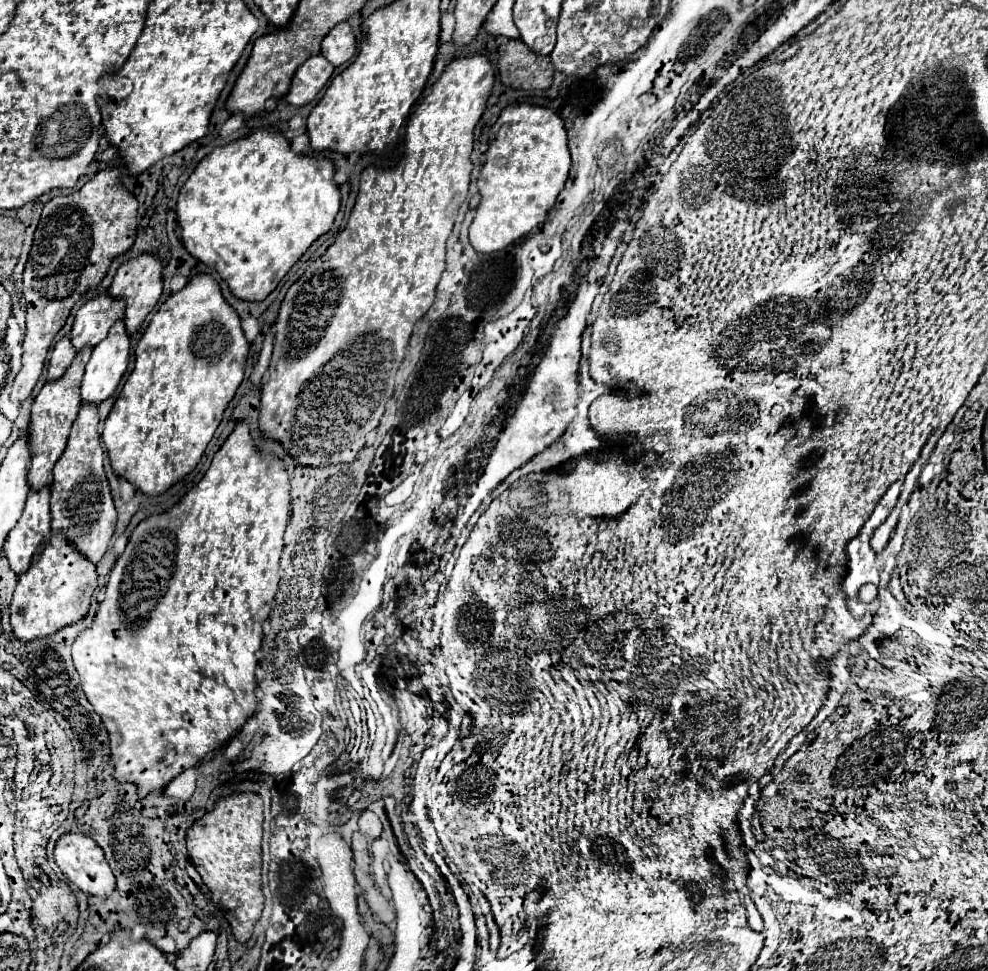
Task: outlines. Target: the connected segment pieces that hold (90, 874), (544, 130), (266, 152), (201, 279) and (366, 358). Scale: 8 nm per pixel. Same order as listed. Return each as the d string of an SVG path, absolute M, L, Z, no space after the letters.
M65 833L61 835L61 839L57 841L55 847L55 861L59 865L59 869L63 871L63 875L75 883L83 893L87 895L97 895L97 897L109 897L115 889L115 877L111 873L109 863L105 861L103 851L97 847L97 843L83 835L83 833Z
M525 103L511 105L501 111L497 123L491 127L489 149L485 155L487 155L487 161L477 181L481 203L469 227L469 243L479 253L495 253L505 249L519 237L527 235L539 223L543 223L547 211L555 205L557 195L561 193L571 169L571 157L567 149L567 133L563 127L563 119L547 107L533 107Z
M257 129L245 139L217 147L197 165L193 175L181 187L177 199L181 241L197 261L225 279L233 297L243 301L263 301L313 241L333 227L339 213L339 187L333 183L333 173L335 169L329 159L297 155L277 129Z
M197 275L193 279L189 279L189 283L175 295L171 295L161 307L159 311L153 315L147 331L143 333L137 349L135 349L135 369L133 373L129 375L127 383L123 385L121 389L121 395L119 399L115 401L107 421L105 421L105 431L103 431L103 443L107 447L107 455L109 455L109 463L111 463L111 469L115 471L115 475L123 477L125 481L129 481L139 493L147 495L147 497L155 497L155 495L161 495L165 493L167 489L171 489L177 481L181 481L185 475L189 475L197 463L201 461L201 455L203 451L207 449L209 441L213 439L213 433L215 429L219 427L221 419L223 419L223 413L229 405L229 401L235 397L241 381L243 381L243 375L245 375L245 361L247 361L247 353L249 353L249 343L241 331L241 321L239 321L239 315L233 311L233 307L227 305L227 301L223 299L221 295L221 289L219 289L219 283L211 277L211 275Z
M477 53L465 59L453 59L445 71L441 73L441 77L435 81L435 85L431 87L431 93L423 99L423 103L415 109L415 113L411 115L411 119L407 121L407 129L405 129L405 153L401 155L401 161L393 167L367 167L361 175L361 187L359 187L359 195L355 201L355 207L351 211L349 223L347 227L339 233L339 237L335 239L335 243L327 249L327 253L313 261L309 265L309 269L303 273L303 277L293 283L281 303L277 321L275 321L275 343L273 343L273 357L267 369L267 377L263 381L261 387L261 407L259 407L259 429L267 439L273 439L277 443L283 445L283 449L297 461L297 465L303 467L317 467L317 451L319 453L327 453L331 449L331 453L335 455L335 449L339 447L339 451L349 449L349 445L355 443L355 453L353 453L353 461L359 453L359 449L365 447L365 435L369 431L373 431L379 425L381 415L385 413L385 403L391 399L393 395L393 387L395 387L395 373L399 369L399 363L405 355L405 347L409 345L409 337L413 333L415 323L429 311L429 307L433 305L435 299L435 287L441 279L441 273L445 269L445 243L451 235L457 211L461 207L461 203L465 201L467 193L469 193L469 183L471 183L471 171L473 171L473 163L469 161L471 151L473 151L473 129L477 125L477 121L483 115L487 97L491 95L491 87L493 87L493 69L489 63L487 53Z

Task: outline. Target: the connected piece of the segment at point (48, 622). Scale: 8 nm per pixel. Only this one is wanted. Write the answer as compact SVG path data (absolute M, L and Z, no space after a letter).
M53 533L47 547L43 549L43 553L35 557L29 571L25 571L17 581L13 601L11 601L11 627L13 627L15 637L23 643L31 643L31 641L37 641L43 637L51 637L57 631L61 631L63 627L69 627L69 625L81 621L89 611L89 599L91 599L95 587L97 587L95 565L85 561L77 551L73 551L73 545L69 545L65 541L65 537Z

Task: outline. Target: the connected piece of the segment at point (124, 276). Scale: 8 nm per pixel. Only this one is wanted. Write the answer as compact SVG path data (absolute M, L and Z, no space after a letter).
M139 255L137 259L125 263L119 267L113 285L109 289L109 297L115 299L125 299L127 303L127 311L125 311L125 329L129 335L133 335L135 331L139 331L139 327L143 325L145 317L149 315L149 311L157 305L161 291L163 291L163 279L161 279L161 261L155 255Z

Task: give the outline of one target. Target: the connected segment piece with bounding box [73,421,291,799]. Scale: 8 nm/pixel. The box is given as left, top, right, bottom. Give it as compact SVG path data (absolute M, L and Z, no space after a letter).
M245 421L237 423L235 431L229 435L229 439L223 443L223 447L215 453L211 467L207 469L205 477L167 513L163 515L151 515L143 523L139 523L133 531L133 537L127 543L125 553L117 559L107 591L105 601L99 603L97 617L93 625L79 633L79 637L73 643L73 667L79 673L81 689L85 691L89 703L93 705L95 713L101 717L107 733L109 733L109 749L111 749L111 763L115 767L113 777L121 783L133 783L137 785L139 799L147 797L151 791L165 789L179 773L183 773L189 767L197 767L209 753L229 743L247 723L249 717L257 713L257 697L255 697L255 667L257 657L255 653L261 647L263 631L261 623L269 617L271 605L277 593L279 583L279 557L283 551L283 533L289 521L289 479L287 471L283 469L283 461L275 455L259 453L253 445L253 439L249 435L249 427Z

